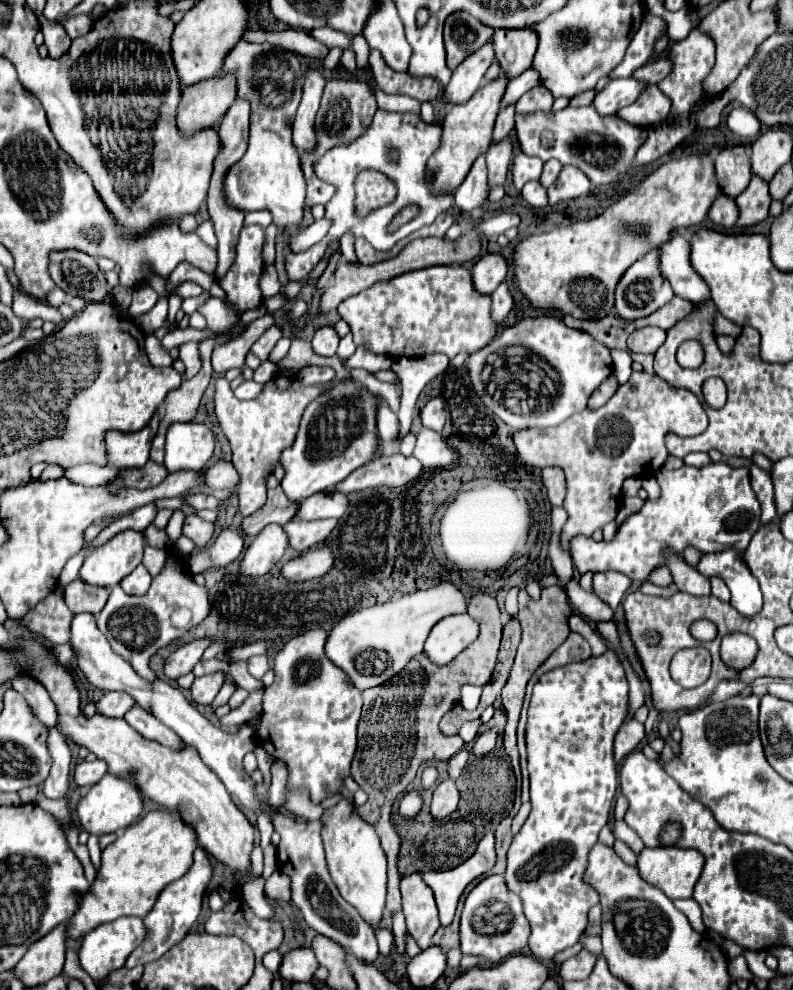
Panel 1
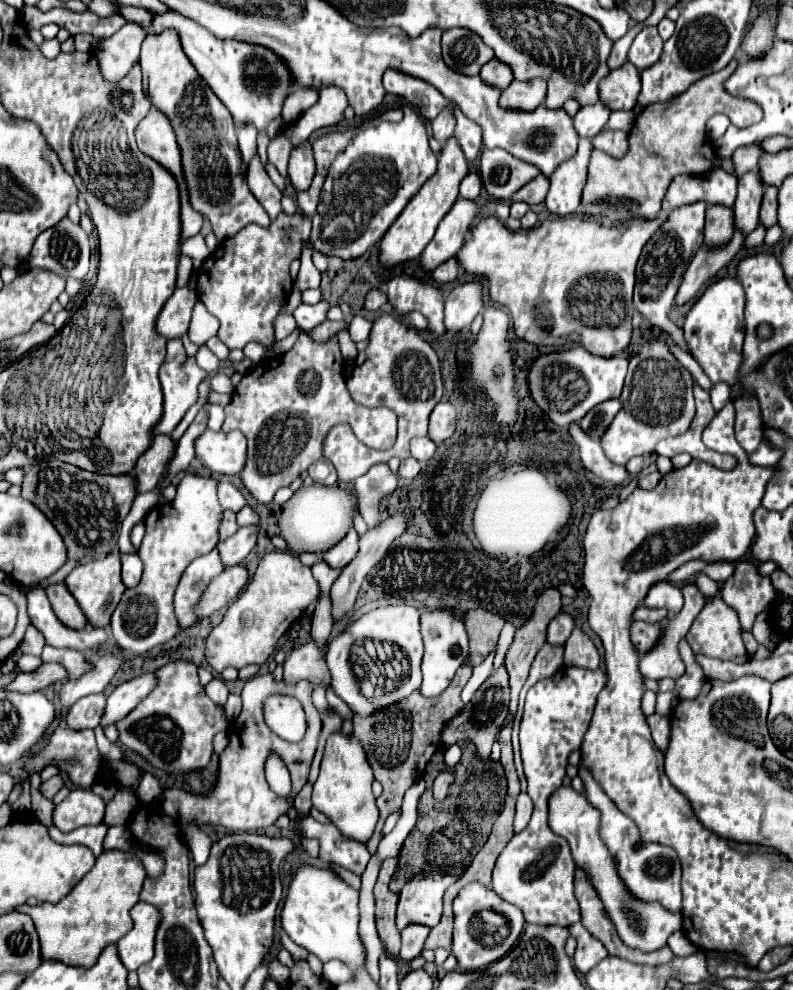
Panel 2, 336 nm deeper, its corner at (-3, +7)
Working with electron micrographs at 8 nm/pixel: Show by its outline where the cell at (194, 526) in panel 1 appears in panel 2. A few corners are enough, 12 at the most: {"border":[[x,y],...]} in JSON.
{"border":[[229,510],[224,511],[220,529],[220,541],[234,535],[236,514]]}

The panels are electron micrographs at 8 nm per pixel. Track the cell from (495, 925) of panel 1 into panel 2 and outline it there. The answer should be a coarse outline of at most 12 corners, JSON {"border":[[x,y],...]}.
{"border":[[482,883],[454,899],[460,969],[502,959],[524,917]]}

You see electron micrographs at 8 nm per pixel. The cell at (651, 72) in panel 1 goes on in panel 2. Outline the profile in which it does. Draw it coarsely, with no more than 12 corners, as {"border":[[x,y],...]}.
{"border":[[632,63],[600,81],[600,99],[610,109],[632,109],[640,71]]}

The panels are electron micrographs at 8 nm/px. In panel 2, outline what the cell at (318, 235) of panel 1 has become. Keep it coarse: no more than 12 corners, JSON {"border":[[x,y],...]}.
{"border":[[166,29],[144,91],[182,149],[190,203],[218,241],[270,225],[248,193],[228,109]]}

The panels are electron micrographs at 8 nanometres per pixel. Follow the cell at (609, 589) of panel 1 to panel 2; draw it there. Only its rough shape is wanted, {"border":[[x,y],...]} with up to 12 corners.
{"border":[[652,585],[642,603],[678,613],[684,599],[678,585]]}

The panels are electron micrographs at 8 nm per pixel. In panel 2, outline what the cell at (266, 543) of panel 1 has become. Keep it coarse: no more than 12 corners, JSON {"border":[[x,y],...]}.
{"border":[[246,563],[224,569],[208,585],[198,617],[230,603],[248,583]]}

